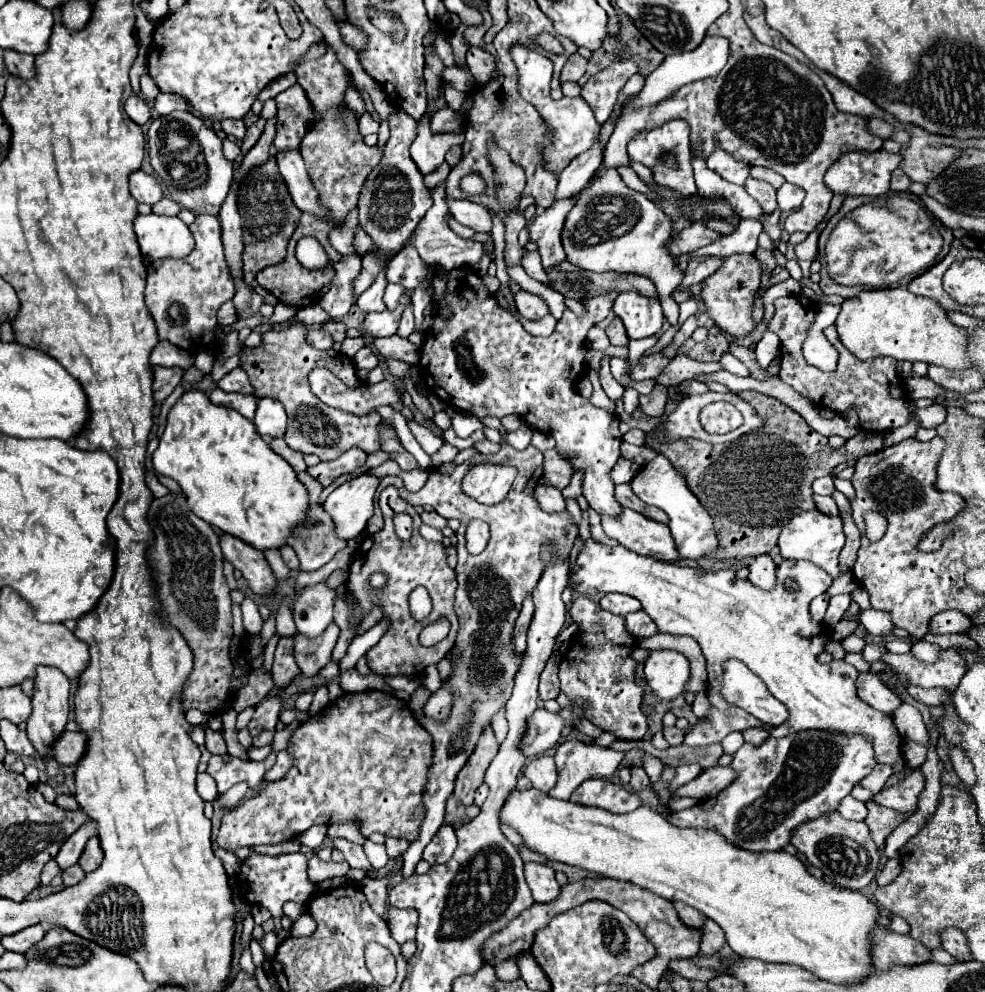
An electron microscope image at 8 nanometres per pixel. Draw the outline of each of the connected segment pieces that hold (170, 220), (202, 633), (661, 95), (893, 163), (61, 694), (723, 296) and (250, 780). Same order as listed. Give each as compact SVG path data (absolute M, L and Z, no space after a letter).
M136 215L134 229L138 245L146 261L162 257L182 257L192 251L192 233L178 217L168 215Z
M170 493L154 499L148 509L148 519L154 531L154 545L148 551L154 563L158 595L168 621L184 635L194 653L194 671L184 687L184 707L200 709L212 717L222 715L234 701L230 659L232 641L232 613L230 589L222 573L224 555L218 545L216 531L196 517L186 505L186 497Z
M706 37L700 47L696 47L694 51L690 53L676 53L676 55L668 55L662 65L658 69L654 69L648 77L646 77L646 85L642 87L642 91L638 91L636 95L630 95L622 101L622 107L620 107L620 113L612 113L610 115L610 121L612 125L616 127L622 113L626 109L634 109L634 111L640 111L644 107L654 107L658 103L662 103L664 99L670 99L672 95L676 95L676 91L686 85L686 83L694 83L698 79L706 79L706 77L714 77L716 73L722 71L722 67L726 65L726 59L728 59L728 41L724 37Z
M850 151L844 153L826 173L824 181L834 193L846 195L884 195L890 189L890 175L900 165L902 155L892 151Z
M38 665L36 667L36 677L34 677L34 695L32 695L32 713L28 717L28 737L34 743L38 755L48 757L48 773L56 775L58 771L58 763L52 759L52 755L48 753L48 745L52 743L52 739L56 739L56 735L60 735L60 731L64 731L66 721L68 721L68 711L70 711L70 683L68 677L64 677L64 673L58 667L48 667L48 665Z
M732 255L714 275L706 279L706 285L700 295L704 301L704 309L710 313L714 323L720 325L732 337L746 337L756 327L756 321L752 319L752 309L756 291L760 287L760 275L760 261L754 255Z
M270 753L264 761L242 761L238 757L212 755L208 761L208 773L216 779L218 791L224 793L230 787L246 781L248 787L260 787L264 783L264 775L276 763L276 753Z

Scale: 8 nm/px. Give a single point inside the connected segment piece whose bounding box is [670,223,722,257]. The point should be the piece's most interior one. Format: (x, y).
(698, 235)

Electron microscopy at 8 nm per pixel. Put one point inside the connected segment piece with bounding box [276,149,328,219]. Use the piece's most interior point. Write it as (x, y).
(289, 161)

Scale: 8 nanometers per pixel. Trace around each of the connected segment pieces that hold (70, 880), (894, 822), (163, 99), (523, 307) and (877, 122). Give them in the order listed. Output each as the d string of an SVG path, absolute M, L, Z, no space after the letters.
M78 863L76 865L72 865L72 867L68 867L68 869L64 869L64 873L62 873L62 879L64 879L64 885L66 887L70 887L70 885L74 885L76 881L80 881L80 879L84 879L84 871L78 867Z
M868 801L866 803L868 807L868 817L864 819L868 829L870 829L870 837L872 841L878 845L878 849L884 847L884 841L886 837L902 823L906 821L910 815L904 815L900 811L892 811L888 807L882 807L882 805L876 805L874 801Z
M158 93L156 97L156 103L154 103L154 109L160 113L160 115L168 115L172 111L190 111L188 103L184 103L180 97L176 95L166 95L166 93Z
M528 291L514 293L514 303L524 319L542 319L548 313L548 305L538 295L532 295Z
M872 117L872 119L868 121L868 129L870 129L876 137L880 137L880 139L888 139L888 137L892 137L892 133L894 133L894 127L892 127L890 123L886 123L884 119L876 119L876 117Z

